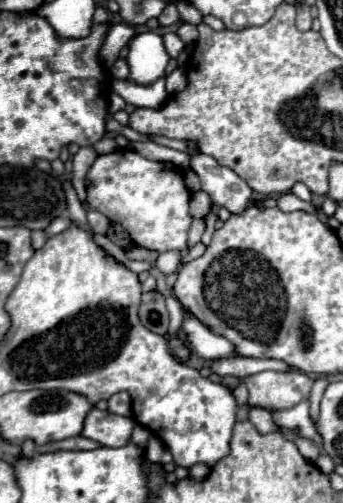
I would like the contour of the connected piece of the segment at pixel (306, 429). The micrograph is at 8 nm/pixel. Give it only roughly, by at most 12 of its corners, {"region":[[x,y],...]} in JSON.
{"region":[[308,400],[292,410],[274,410],[280,428],[298,430],[302,438],[322,446],[310,414]]}

